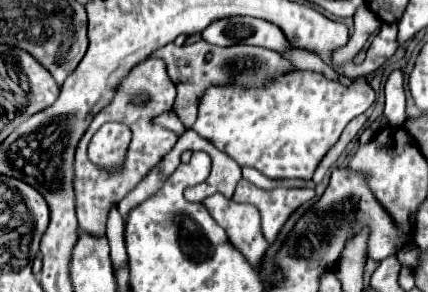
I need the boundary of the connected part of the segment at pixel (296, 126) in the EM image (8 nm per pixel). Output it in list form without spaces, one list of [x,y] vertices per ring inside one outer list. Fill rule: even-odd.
[[[296,69],[271,79],[263,87],[245,89],[235,83],[209,87],[199,101],[199,113],[193,129],[199,137],[213,143],[219,151],[235,159],[241,167],[255,167],[271,179],[291,179],[291,177],[311,179],[315,167],[325,157],[325,153],[335,145],[345,125],[357,115],[365,113],[373,105],[373,101],[375,101],[375,91],[365,75],[353,79],[351,85],[345,87],[339,81],[327,79],[323,73]]]

